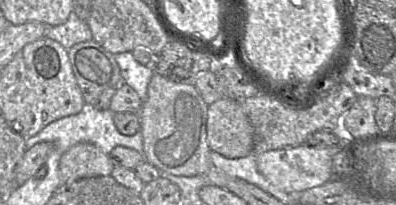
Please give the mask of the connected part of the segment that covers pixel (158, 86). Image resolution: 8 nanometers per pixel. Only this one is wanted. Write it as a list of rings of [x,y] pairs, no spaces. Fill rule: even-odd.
[[[154,73],[148,84],[147,97],[138,112],[145,161],[160,172],[174,176],[193,177],[207,173],[212,166],[206,133],[207,108],[194,84],[173,82]]]

